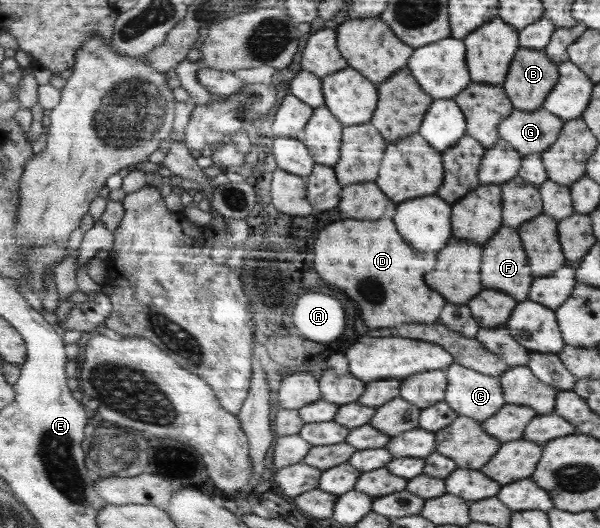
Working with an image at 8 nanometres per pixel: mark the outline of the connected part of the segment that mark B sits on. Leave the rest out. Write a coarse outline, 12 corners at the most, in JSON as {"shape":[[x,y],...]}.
{"shape":[[523,48],[505,88],[515,110],[538,111],[559,79],[544,49]]}

